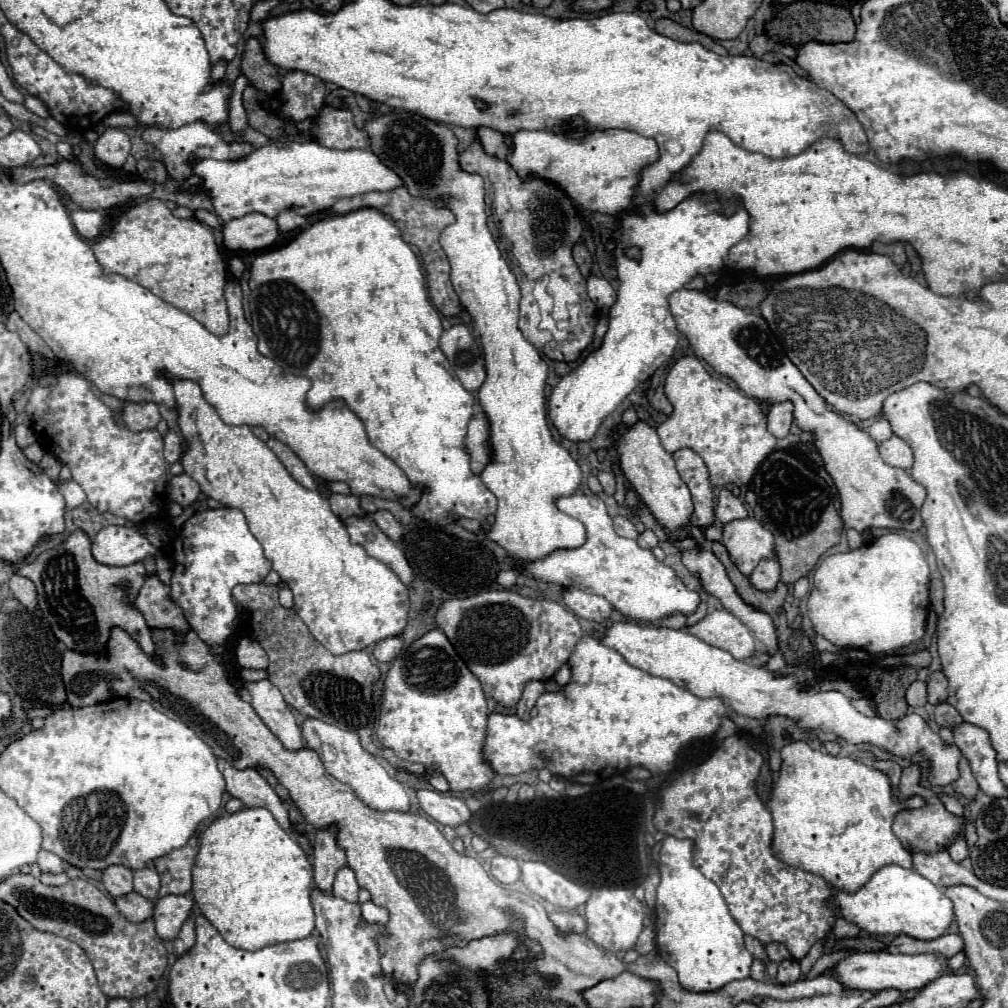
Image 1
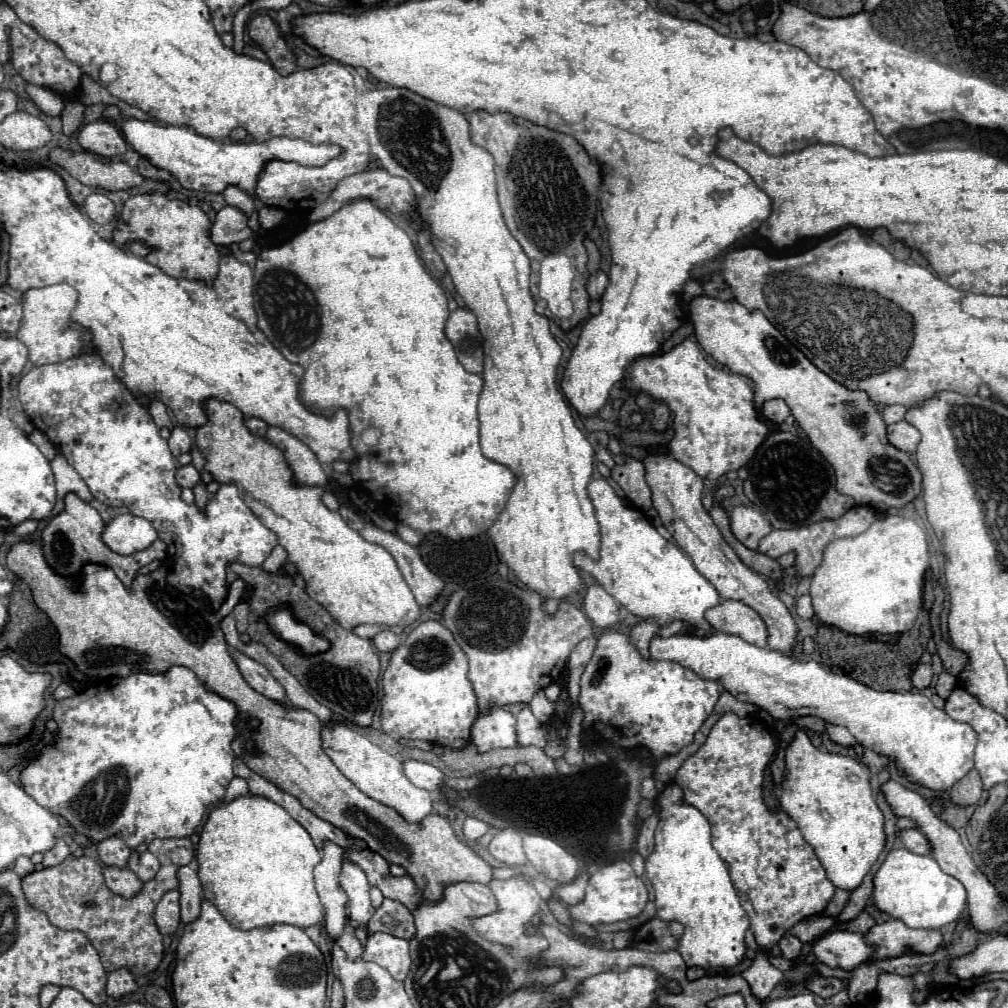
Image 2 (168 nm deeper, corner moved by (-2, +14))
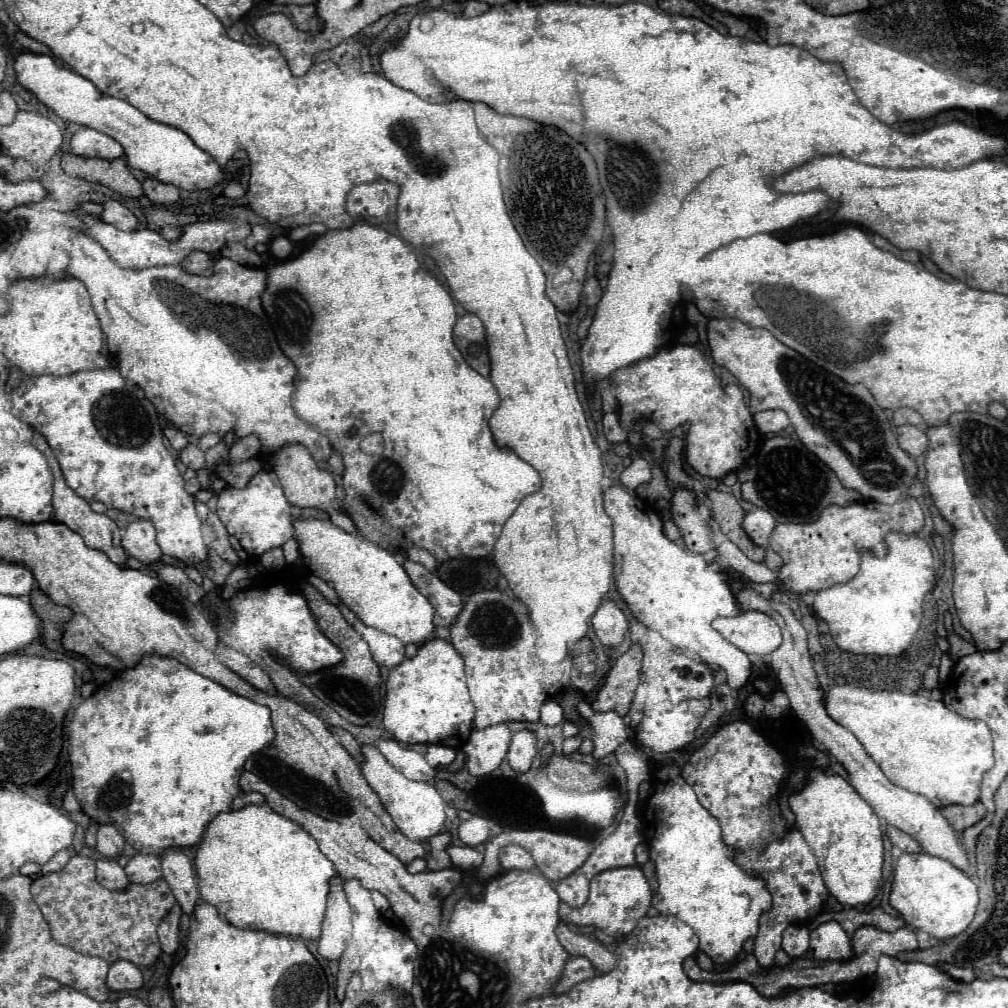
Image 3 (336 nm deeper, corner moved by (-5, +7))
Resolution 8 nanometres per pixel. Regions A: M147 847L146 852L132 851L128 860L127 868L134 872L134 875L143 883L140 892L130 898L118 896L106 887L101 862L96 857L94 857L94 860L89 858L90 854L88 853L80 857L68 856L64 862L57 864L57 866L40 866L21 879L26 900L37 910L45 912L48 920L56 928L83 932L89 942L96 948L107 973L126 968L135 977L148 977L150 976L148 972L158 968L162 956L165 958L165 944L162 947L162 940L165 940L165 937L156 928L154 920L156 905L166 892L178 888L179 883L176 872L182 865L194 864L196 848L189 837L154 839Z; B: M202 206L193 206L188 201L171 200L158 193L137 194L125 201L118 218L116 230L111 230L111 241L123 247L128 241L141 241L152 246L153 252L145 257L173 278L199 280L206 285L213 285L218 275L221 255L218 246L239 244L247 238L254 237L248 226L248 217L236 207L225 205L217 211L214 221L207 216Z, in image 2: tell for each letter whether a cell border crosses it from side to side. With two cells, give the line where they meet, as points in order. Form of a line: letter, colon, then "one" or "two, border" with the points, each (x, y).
A: two, border (147, 851), (157, 857), (159, 867), (155, 874), (143, 883)
B: two, border (211, 221), (209, 225), (209, 239), (216, 247)

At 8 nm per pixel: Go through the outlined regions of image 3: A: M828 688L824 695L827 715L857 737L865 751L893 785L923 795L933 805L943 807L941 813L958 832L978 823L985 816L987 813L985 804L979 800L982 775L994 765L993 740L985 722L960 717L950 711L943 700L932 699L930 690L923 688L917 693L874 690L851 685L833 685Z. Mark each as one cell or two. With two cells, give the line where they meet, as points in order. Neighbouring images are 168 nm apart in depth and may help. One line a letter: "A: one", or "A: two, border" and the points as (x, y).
A: two, border (978, 800), (973, 804), (951, 803), (943, 807)

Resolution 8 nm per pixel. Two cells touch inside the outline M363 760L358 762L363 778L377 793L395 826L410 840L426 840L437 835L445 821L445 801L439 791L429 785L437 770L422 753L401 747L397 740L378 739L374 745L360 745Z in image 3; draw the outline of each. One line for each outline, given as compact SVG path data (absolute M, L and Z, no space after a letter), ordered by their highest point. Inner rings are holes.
M378 739L374 747L377 747L385 759L407 779L418 783L429 783L436 779L437 770L427 763L424 754L401 747L397 740Z
M360 745L363 760L358 762L363 778L377 793L395 826L410 840L426 840L437 835L445 821L445 801L439 791L429 783L407 779L381 754L374 745Z

